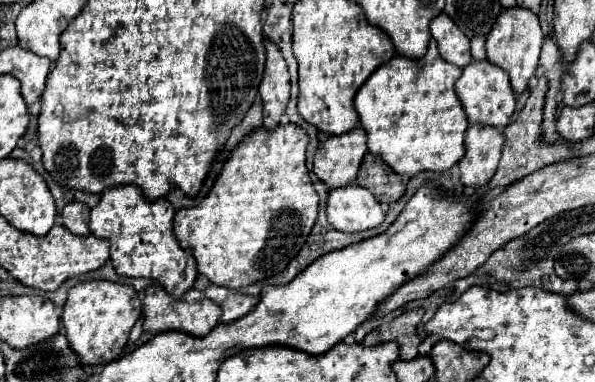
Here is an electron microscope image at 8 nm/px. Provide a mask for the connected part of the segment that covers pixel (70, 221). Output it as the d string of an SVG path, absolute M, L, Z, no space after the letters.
M69 203L65 205L65 209L61 211L61 219L63 219L63 225L71 231L71 233L77 233L77 235L89 235L89 207L83 205L83 203Z

